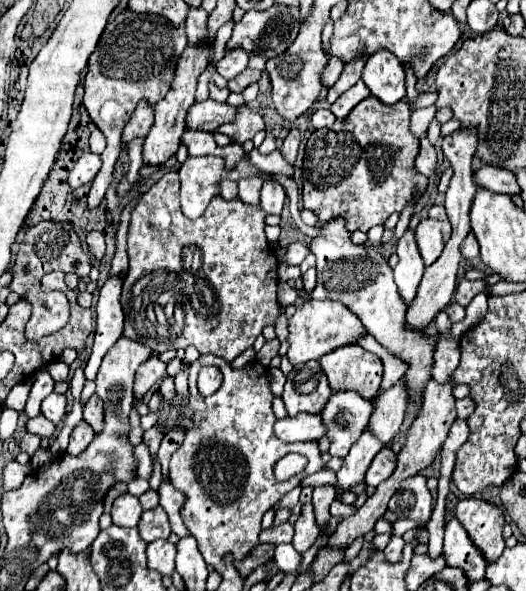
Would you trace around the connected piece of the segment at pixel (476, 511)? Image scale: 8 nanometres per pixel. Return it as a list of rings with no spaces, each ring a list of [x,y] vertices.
[[[462,499],[451,514],[445,514],[445,525],[451,517],[462,523],[474,545],[482,549],[486,563],[494,563],[499,558],[506,547],[502,539],[502,527],[506,521],[504,513],[496,505],[482,499]]]

